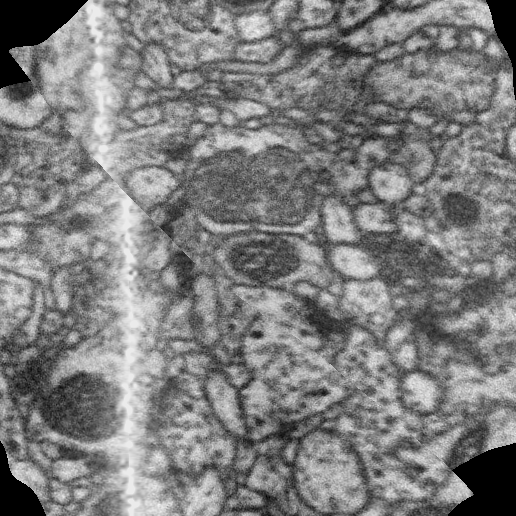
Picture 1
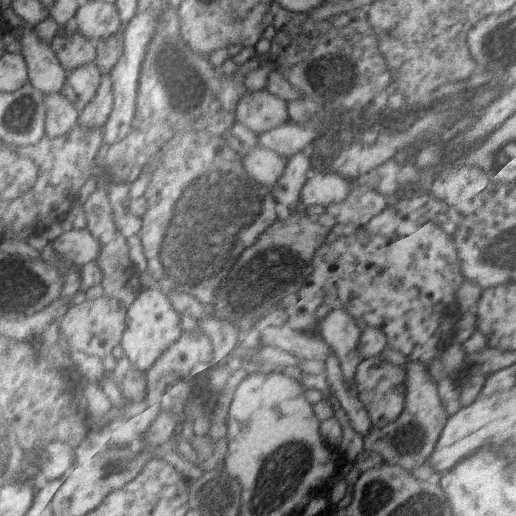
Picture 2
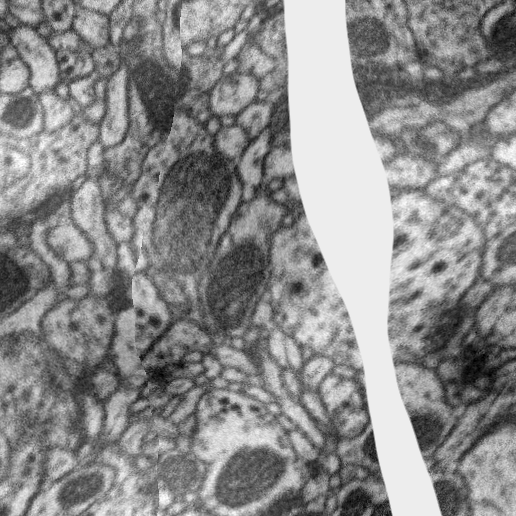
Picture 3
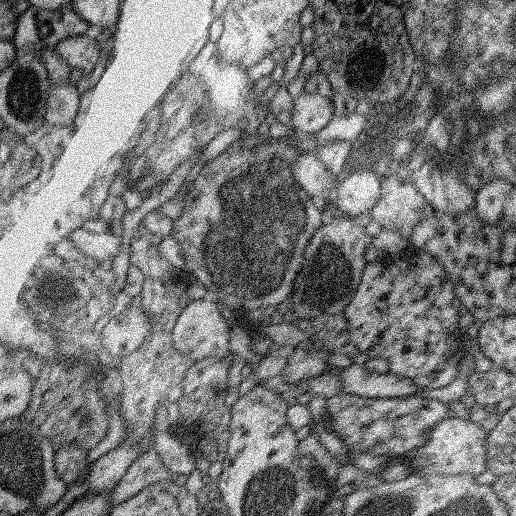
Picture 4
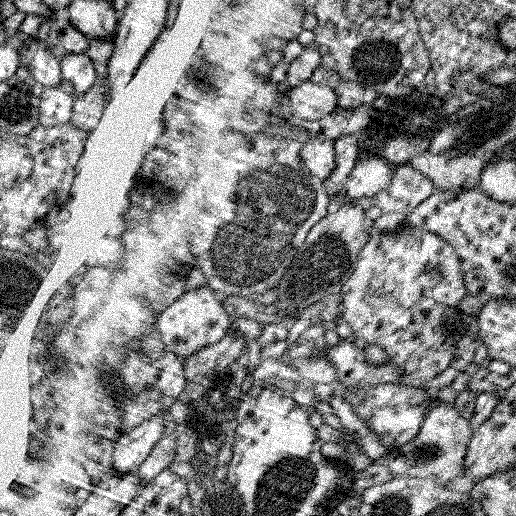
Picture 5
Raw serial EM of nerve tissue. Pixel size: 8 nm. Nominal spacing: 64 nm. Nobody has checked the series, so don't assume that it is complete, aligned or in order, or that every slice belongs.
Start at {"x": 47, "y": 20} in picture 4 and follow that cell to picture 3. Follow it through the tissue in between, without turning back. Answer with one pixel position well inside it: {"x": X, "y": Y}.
{"x": 72, "y": 64}

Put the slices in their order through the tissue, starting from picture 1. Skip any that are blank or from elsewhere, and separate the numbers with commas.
1, 4, 5, 2, 3

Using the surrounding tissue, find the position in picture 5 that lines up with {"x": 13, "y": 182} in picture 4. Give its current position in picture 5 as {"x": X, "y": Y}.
{"x": 3, "y": 182}

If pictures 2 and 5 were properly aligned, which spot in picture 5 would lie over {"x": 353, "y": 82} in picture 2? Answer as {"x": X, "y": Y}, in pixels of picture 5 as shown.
{"x": 395, "y": 67}

